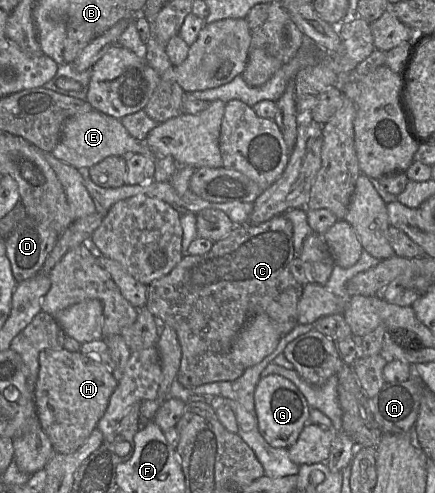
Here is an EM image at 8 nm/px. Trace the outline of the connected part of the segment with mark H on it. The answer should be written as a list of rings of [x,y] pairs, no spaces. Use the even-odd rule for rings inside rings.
[[[65,348],[45,349],[39,353],[39,371],[34,388],[36,414],[55,452],[70,454],[85,443],[103,416],[117,383],[113,372],[96,357]]]

